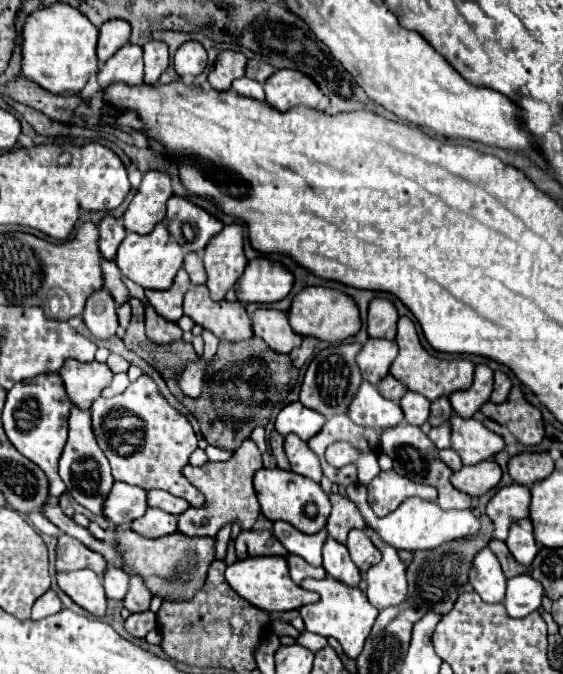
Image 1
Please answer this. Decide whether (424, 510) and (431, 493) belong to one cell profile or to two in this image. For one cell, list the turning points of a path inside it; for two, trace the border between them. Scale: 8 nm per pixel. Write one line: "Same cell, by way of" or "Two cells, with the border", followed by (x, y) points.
Two cells, with the border (367, 487), (369, 506), (381, 518), (393, 513), (410, 497), (419, 497), (426, 501), (437, 502)

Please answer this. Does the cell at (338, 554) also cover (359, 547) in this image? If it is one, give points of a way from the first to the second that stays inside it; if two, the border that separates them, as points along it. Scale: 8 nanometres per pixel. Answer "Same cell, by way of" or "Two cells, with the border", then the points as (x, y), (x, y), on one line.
Two cells, with the border (345, 544), (345, 546), (348, 548), (350, 557), (352, 558), (354, 565), (356, 565), (357, 567), (357, 570), (364, 575)

